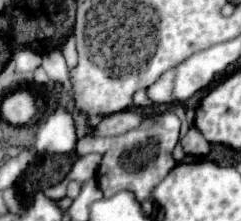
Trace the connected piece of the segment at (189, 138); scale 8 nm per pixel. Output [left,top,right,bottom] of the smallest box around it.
[181,126,211,156]

